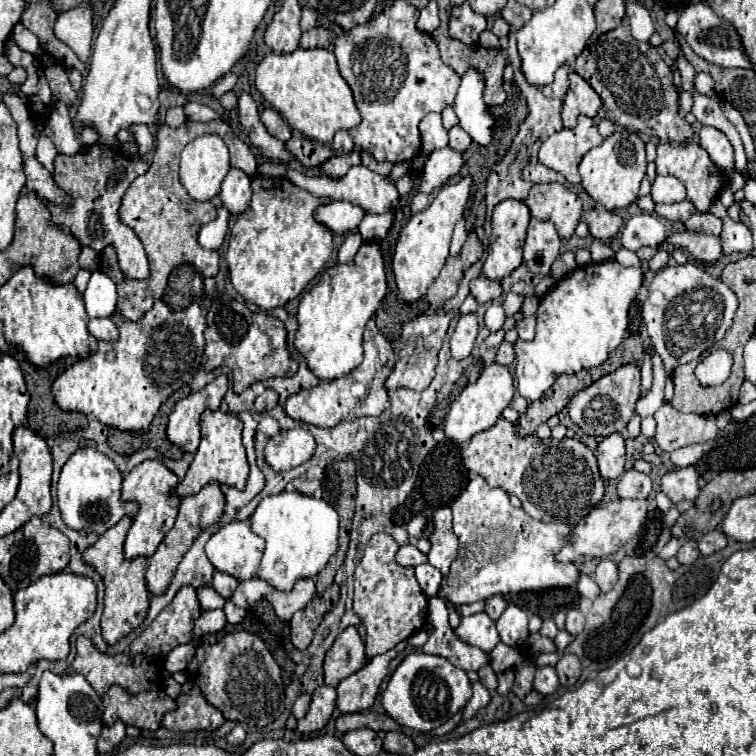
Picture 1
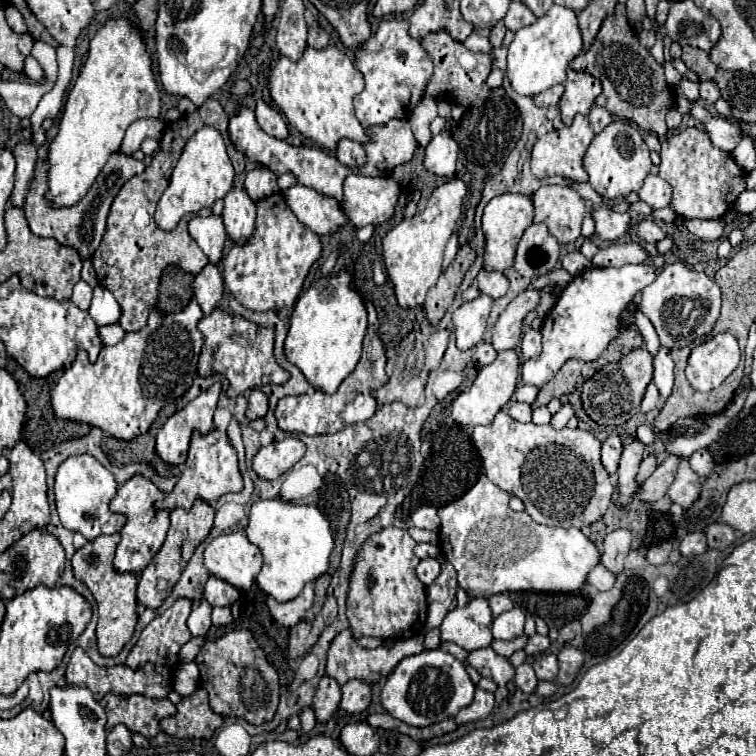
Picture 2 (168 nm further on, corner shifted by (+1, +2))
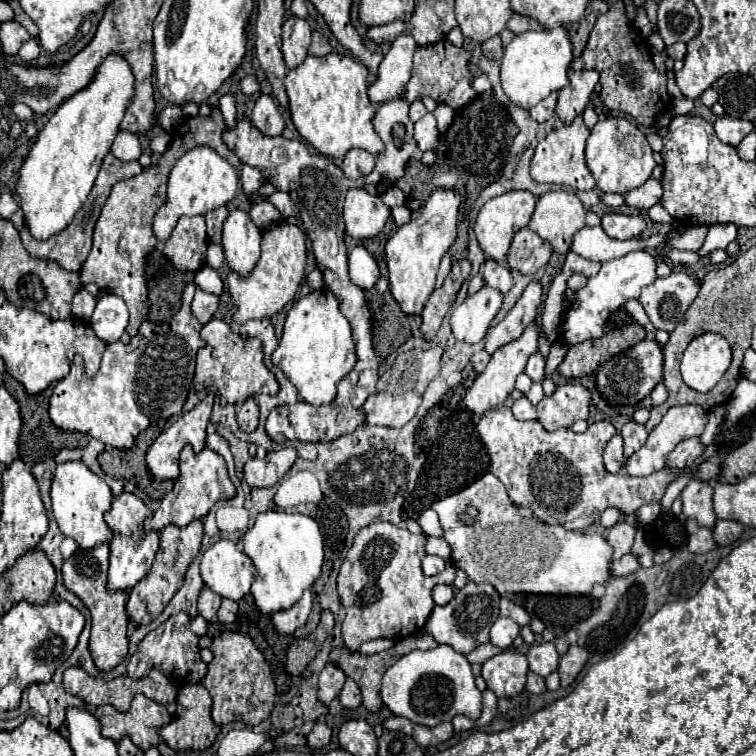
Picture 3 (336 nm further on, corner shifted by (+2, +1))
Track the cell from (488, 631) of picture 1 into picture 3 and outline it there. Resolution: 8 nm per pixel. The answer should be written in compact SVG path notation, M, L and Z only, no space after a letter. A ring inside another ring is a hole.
M468 581L462 589L456 591L454 599L448 605L442 607L434 607L434 611L430 613L424 629L428 635L434 637L436 643L446 643L450 645L454 651L468 655L472 649L476 649L482 643L490 641L490 627L498 617L498 603L500 603L500 595L494 587L490 587L488 583L474 583Z

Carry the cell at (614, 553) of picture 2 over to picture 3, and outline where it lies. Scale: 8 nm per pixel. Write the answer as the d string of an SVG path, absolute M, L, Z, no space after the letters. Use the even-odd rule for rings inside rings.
M618 519L618 523L608 531L608 541L610 545L614 547L614 559L620 559L622 555L630 553L632 549L632 541L634 541L634 533L636 533L636 527Z

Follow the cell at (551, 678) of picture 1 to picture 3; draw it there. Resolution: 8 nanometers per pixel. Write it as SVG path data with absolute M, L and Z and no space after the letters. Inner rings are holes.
M538 643L538 645L532 645L526 653L528 657L528 663L530 663L530 671L542 675L542 677L548 677L552 671L558 669L558 661L560 661L560 655L556 653L556 647L554 643Z

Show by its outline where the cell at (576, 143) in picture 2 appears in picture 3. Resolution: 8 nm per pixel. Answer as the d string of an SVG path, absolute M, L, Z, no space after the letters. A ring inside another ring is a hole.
M580 115L570 125L564 125L560 129L554 129L552 133L548 133L536 145L536 153L534 153L532 163L530 163L532 179L536 183L560 183L560 185L568 185L568 187L580 189L580 191L594 189L596 187L594 177L584 161L584 143L586 143L588 135L590 135L590 131L586 129Z

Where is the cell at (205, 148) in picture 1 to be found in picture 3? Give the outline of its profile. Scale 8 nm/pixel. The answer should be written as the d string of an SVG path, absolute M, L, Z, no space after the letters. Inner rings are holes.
M194 147L174 165L168 179L168 201L158 209L154 219L154 235L168 239L180 215L206 215L222 205L228 205L238 191L236 169L210 147Z

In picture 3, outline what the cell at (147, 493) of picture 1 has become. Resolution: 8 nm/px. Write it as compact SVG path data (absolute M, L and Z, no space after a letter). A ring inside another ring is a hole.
M122 493L114 497L112 509L104 515L106 525L112 529L114 539L110 541L110 569L108 569L108 589L110 591L130 591L154 563L154 555L158 551L158 533L144 533L144 519L150 515L150 509L132 493Z

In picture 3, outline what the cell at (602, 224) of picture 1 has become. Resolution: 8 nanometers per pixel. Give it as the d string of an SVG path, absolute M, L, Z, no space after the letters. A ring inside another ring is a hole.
M608 213L602 217L602 229L614 239L632 239L646 229L646 221L640 215Z

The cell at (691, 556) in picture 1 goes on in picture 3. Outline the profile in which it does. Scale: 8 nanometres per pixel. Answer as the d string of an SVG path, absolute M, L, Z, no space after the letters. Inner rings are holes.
M700 527L694 535L690 535L688 539L688 549L692 553L708 553L716 547L716 541L712 537L712 529L708 527Z

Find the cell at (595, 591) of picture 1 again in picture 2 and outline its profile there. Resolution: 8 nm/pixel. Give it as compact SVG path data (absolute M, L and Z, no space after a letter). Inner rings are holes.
M601 564L595 566L595 568L589 572L589 576L587 576L587 584L593 586L593 588L597 588L599 592L609 590L609 588L613 586L613 582L615 582L615 576L613 576L607 568L603 568Z

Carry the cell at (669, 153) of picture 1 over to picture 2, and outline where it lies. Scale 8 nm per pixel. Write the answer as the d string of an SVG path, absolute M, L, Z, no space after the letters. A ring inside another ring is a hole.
M687 128L661 144L659 176L673 186L673 200L669 206L685 218L719 220L733 208L737 196L745 190L745 172L735 164L731 154L711 144L705 130L697 128Z

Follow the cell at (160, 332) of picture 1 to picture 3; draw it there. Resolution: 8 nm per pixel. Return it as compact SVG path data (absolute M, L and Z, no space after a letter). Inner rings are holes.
M188 283L184 287L182 307L170 321L166 321L162 325L154 325L150 321L144 321L140 325L140 331L132 337L132 341L128 345L122 345L122 341L108 345L102 355L100 369L92 379L86 377L82 357L76 355L72 361L70 375L56 383L54 393L50 397L52 423L62 431L86 433L86 435L102 441L108 447L130 449L134 445L134 439L138 437L138 433L144 431L150 423L156 423L160 419L164 421L164 419L178 415L186 397L188 397L190 385L192 385L196 351L204 345L204 341L200 339L202 325L196 321L196 317L190 311L194 289L196 289L194 283Z

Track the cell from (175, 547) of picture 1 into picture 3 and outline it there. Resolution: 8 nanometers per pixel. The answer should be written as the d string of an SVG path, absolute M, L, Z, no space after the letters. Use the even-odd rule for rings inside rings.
M192 521L186 527L174 527L168 525L164 527L160 533L160 549L156 553L156 561L152 565L152 569L148 571L148 575L136 585L132 587L132 591L128 593L128 603L126 603L126 613L128 619L132 623L140 625L148 625L156 615L160 615L164 611L164 607L168 605L168 601L176 595L176 591L182 587L184 583L184 575L188 565L192 563L192 559L198 555L200 551L200 541L204 535L202 529L202 521Z

